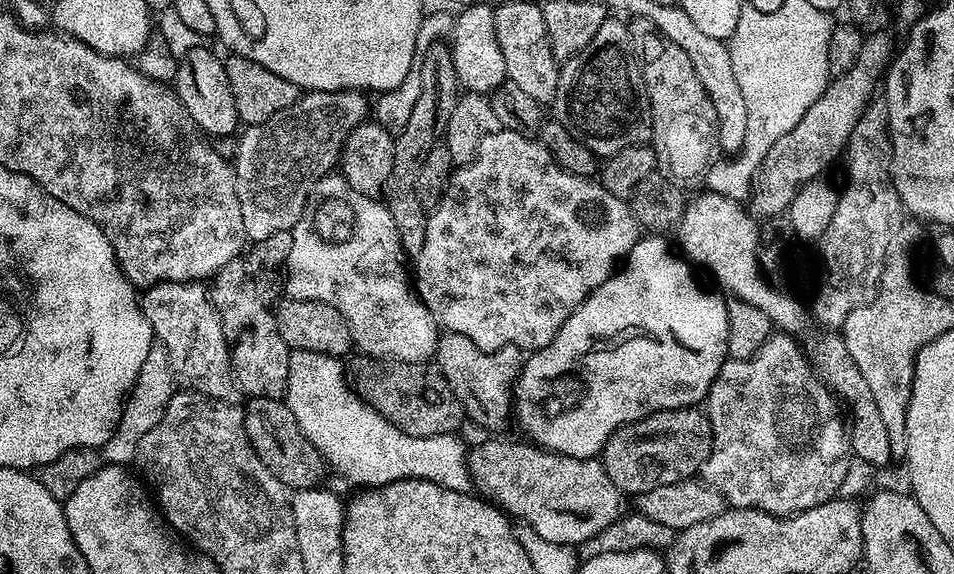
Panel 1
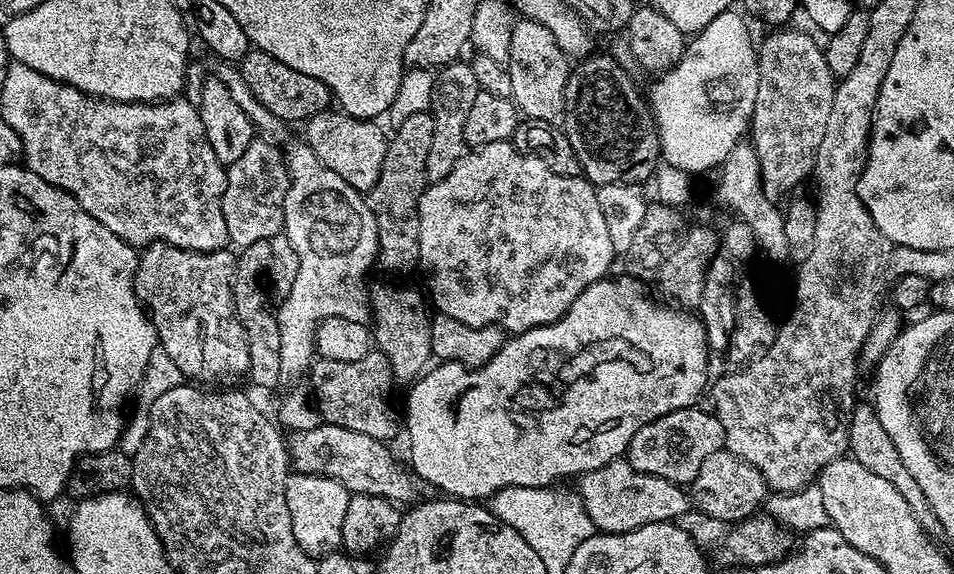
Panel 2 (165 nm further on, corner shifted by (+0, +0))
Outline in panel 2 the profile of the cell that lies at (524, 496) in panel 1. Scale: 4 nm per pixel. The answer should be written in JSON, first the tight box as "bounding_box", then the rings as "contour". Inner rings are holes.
{"bounding_box":[578,459,690,532],"contour":[[[627,459],[611,460],[606,466],[602,466],[593,472],[585,472],[579,477],[578,495],[584,503],[586,514],[590,514],[593,529],[600,532],[629,532],[638,530],[638,526],[646,526],[650,522],[676,521],[679,516],[690,510],[690,496],[681,485],[670,482],[666,478],[658,478],[654,474],[642,474],[630,466]]]}

